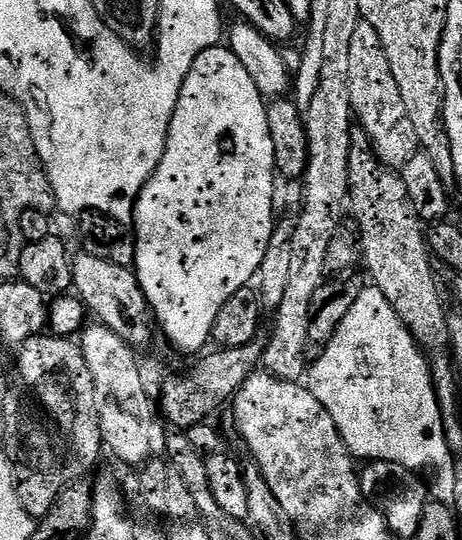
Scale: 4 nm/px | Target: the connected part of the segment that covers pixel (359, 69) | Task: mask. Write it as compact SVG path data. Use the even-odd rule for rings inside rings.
M361 20L356 24L355 36L351 44L351 67L348 87L351 92L351 108L357 125L366 131L370 144L385 166L401 168L420 153L416 140L416 131L412 129L412 120L408 120L408 111L404 108L404 99L400 96L400 87L392 77L392 68L388 68L388 56L376 28Z

